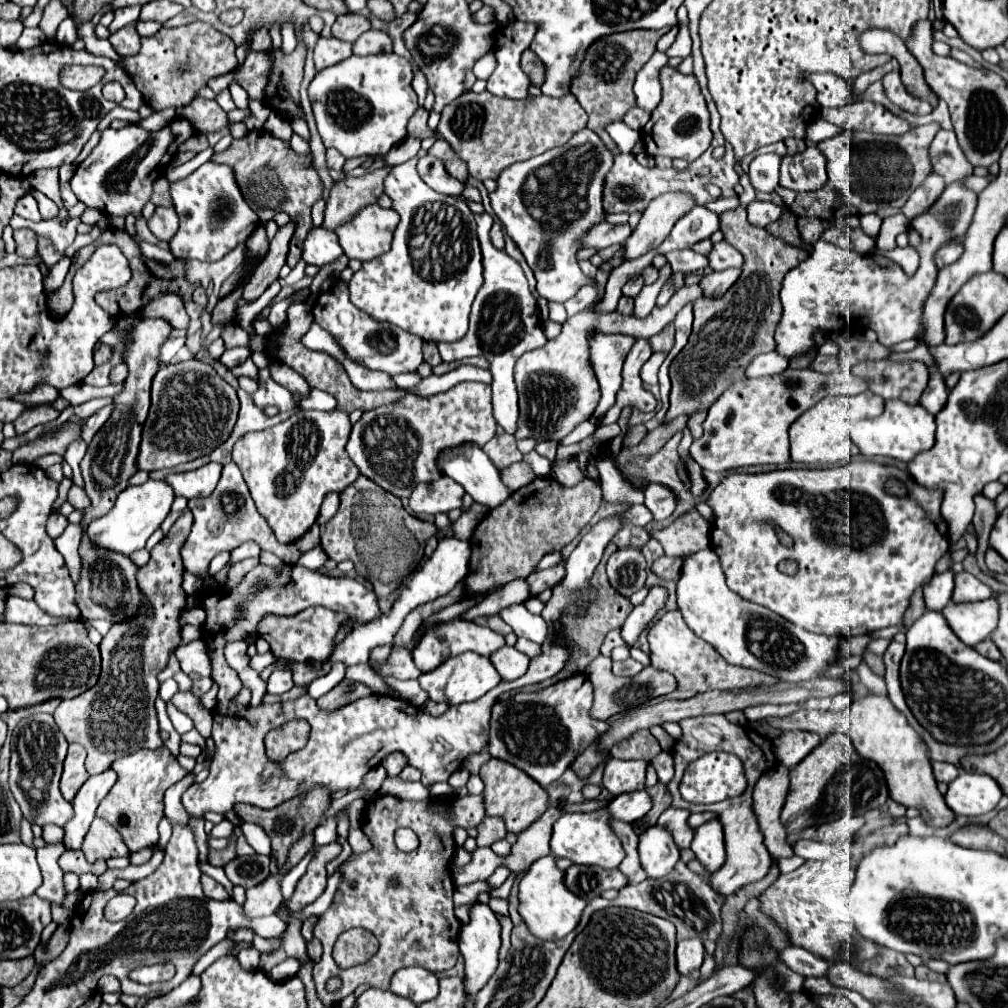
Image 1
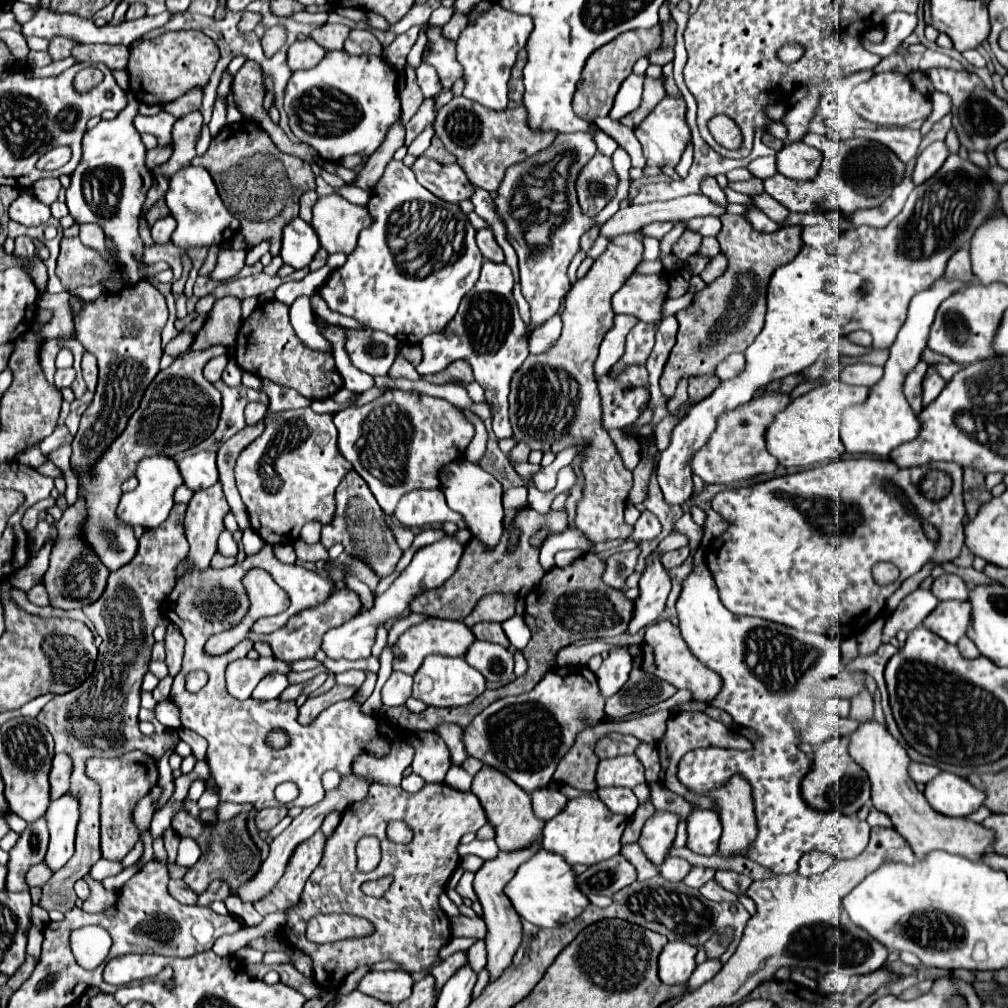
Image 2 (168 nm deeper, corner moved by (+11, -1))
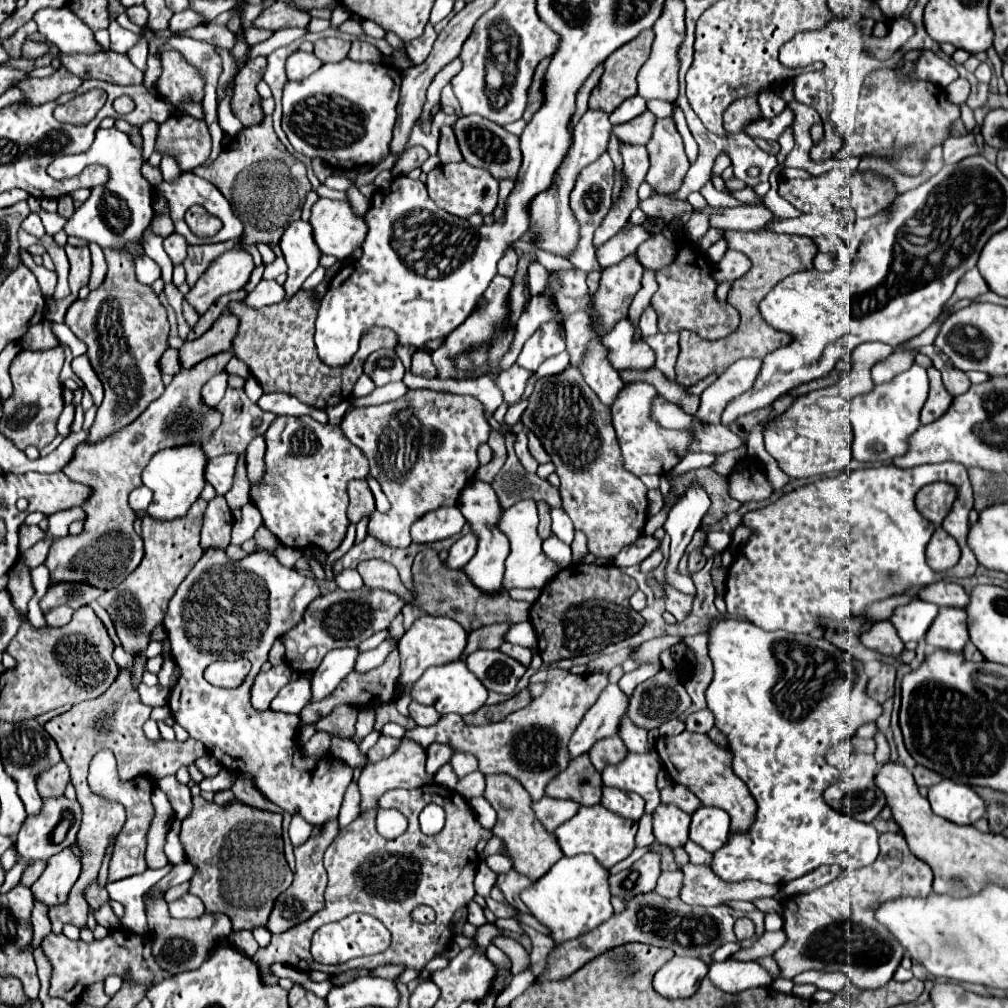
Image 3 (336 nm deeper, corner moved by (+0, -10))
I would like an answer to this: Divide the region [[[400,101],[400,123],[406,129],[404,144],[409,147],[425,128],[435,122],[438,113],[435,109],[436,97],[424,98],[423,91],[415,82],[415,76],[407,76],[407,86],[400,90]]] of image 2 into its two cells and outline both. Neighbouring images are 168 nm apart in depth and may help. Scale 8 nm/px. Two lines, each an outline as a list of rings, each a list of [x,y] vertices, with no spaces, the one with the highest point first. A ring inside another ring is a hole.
[[[407,76],[407,86],[400,90],[400,101],[402,107],[402,114],[400,123],[404,126],[409,123],[411,117],[415,115],[419,106],[423,102],[423,91],[415,82],[415,76]]]
[[[436,97],[424,98],[421,106],[417,109],[415,115],[411,117],[409,123],[406,124],[406,138],[404,144],[409,144],[425,130],[425,128],[433,125],[436,120],[438,110],[435,109]]]

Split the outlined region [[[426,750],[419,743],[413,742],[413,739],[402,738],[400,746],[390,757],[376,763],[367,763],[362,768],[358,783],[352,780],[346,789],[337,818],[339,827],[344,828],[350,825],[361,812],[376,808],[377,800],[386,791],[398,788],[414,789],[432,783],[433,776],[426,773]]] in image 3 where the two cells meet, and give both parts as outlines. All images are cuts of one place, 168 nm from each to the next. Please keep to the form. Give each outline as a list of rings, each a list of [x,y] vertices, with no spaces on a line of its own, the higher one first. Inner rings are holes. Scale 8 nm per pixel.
[[[402,738],[400,746],[390,757],[376,763],[367,763],[362,768],[360,779],[358,779],[361,794],[361,812],[376,808],[377,800],[386,791],[398,788],[414,789],[432,783],[433,776],[426,773],[426,750],[419,743],[413,742],[413,739]]]
[[[354,780],[348,785],[345,795],[343,797],[339,815],[338,815],[338,824],[340,828],[344,828],[354,819],[358,818],[358,815],[361,813],[361,794],[358,787],[358,783]]]

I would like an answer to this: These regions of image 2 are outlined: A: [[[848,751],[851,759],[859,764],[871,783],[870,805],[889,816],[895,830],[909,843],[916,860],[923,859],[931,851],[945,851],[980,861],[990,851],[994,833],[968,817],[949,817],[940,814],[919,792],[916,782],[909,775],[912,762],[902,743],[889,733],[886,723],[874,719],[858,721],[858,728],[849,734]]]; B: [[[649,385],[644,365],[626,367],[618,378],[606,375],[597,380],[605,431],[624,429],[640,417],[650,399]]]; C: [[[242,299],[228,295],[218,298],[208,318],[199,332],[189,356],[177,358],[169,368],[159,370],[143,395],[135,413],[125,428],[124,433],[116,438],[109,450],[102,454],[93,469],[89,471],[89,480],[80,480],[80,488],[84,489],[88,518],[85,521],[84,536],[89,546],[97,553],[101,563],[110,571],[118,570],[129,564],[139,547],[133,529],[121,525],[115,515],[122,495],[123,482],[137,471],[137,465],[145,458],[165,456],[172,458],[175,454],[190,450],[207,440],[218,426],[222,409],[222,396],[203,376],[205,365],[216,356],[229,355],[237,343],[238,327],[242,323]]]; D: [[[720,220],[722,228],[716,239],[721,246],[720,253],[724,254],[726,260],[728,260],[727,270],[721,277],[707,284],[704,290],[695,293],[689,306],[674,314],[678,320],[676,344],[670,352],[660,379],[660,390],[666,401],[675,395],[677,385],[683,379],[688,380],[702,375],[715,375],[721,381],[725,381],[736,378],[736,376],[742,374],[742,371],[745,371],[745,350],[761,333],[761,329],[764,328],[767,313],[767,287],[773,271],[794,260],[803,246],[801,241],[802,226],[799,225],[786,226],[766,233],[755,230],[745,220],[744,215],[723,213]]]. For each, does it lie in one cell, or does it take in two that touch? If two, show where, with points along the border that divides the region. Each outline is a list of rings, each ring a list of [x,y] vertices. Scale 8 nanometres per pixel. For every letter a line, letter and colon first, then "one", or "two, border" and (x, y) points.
A: one
B: one
C: two, border (203, 350), (216, 344), (224, 345), (230, 350)
D: two, border (743, 353), (731, 353), (713, 371), (714, 374)

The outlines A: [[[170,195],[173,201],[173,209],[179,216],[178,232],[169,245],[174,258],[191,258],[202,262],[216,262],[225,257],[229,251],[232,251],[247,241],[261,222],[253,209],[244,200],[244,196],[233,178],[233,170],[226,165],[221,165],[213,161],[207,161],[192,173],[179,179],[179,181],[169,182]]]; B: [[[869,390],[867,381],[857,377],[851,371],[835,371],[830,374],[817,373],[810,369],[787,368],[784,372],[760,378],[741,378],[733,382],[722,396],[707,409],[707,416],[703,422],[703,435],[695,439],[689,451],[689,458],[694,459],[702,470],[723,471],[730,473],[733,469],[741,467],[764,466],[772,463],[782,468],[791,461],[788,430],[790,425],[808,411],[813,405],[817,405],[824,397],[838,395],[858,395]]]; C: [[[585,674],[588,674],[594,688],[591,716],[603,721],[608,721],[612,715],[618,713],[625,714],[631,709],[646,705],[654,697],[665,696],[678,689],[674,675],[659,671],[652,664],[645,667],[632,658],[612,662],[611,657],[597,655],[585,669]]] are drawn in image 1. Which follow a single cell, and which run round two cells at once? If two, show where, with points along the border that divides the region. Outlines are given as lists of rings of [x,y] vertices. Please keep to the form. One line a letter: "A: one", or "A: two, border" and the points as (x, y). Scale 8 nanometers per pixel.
A: one
B: one
C: two, border (613, 662), (610, 666), (611, 670), (618, 676), (623, 677), (631, 677), (644, 668)

